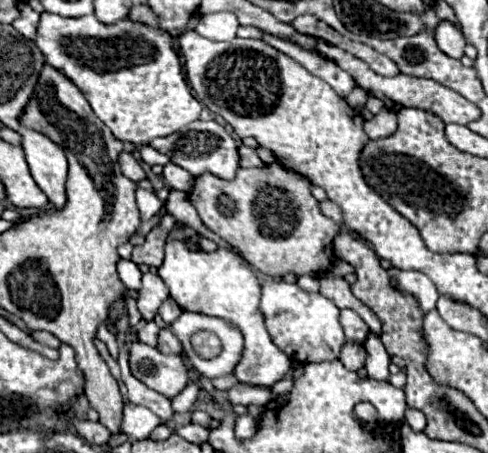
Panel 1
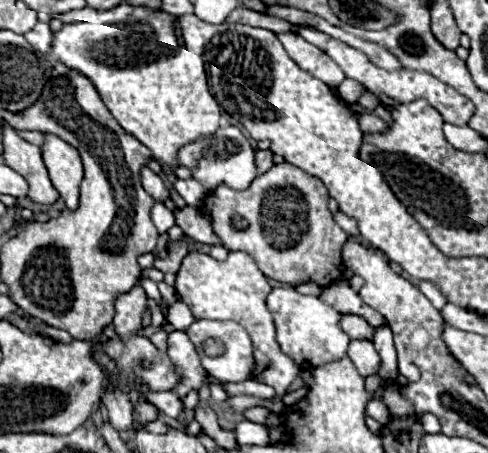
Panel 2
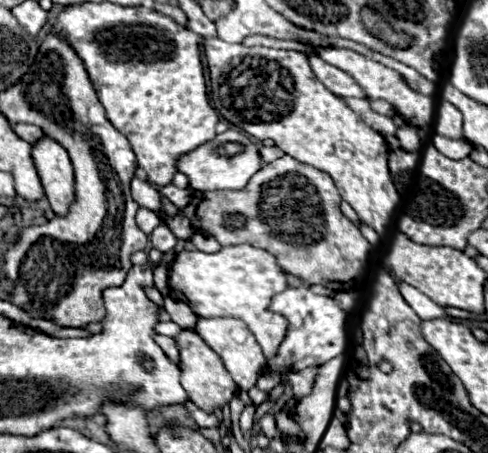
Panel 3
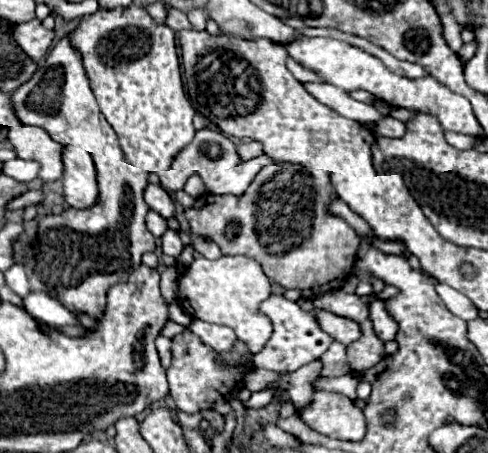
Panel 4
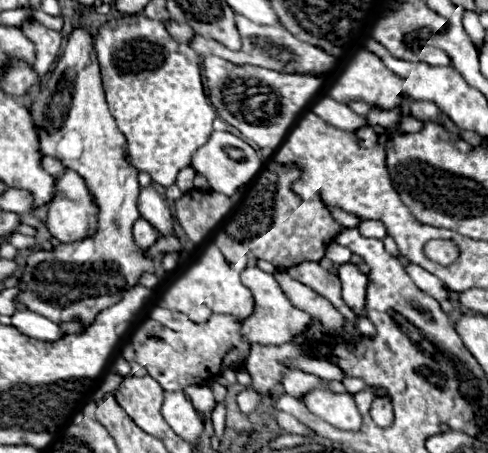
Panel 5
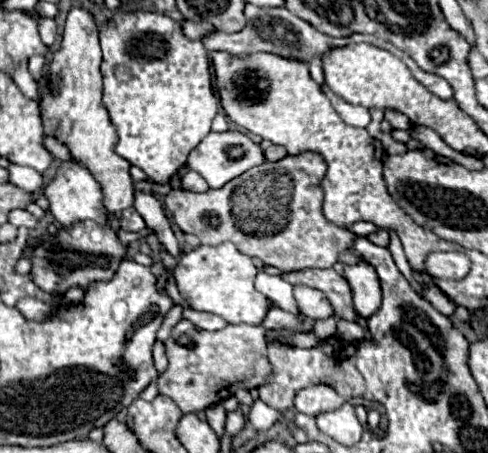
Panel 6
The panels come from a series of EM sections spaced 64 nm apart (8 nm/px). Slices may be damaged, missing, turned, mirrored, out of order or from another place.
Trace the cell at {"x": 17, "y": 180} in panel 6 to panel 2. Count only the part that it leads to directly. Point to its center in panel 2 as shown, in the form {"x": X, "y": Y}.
{"x": 2, "y": 179}

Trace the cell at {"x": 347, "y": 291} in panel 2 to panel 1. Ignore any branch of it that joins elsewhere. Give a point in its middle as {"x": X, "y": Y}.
{"x": 334, "y": 287}

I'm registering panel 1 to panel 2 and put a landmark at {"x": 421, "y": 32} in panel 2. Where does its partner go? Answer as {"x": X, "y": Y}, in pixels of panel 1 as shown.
{"x": 428, "y": 42}

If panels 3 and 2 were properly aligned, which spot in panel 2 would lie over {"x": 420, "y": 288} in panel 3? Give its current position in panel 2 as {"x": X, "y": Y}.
{"x": 453, "y": 301}

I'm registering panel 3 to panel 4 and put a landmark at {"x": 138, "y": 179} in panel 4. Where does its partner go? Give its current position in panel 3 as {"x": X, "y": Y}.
{"x": 126, "y": 179}

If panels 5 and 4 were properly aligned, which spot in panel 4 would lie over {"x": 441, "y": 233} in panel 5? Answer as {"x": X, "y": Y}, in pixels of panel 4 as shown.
{"x": 467, "y": 249}

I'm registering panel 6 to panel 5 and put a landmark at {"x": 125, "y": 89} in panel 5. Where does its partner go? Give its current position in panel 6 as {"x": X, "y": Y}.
{"x": 125, "y": 81}

